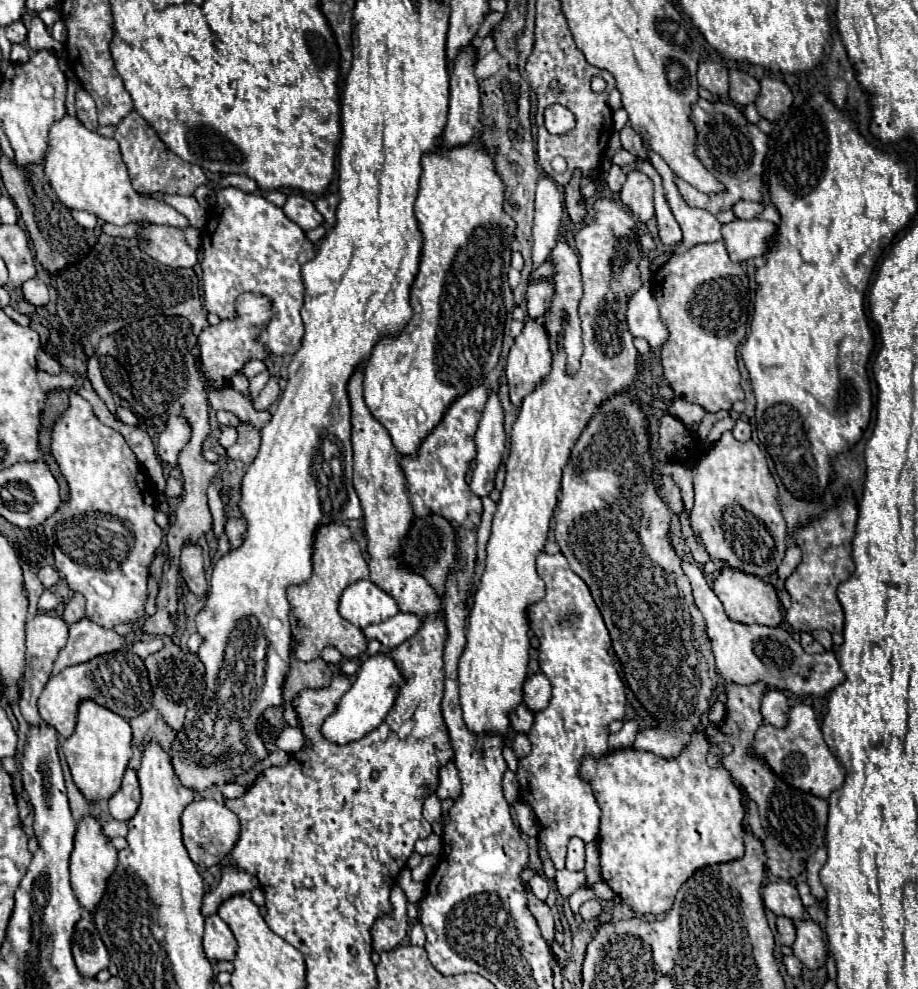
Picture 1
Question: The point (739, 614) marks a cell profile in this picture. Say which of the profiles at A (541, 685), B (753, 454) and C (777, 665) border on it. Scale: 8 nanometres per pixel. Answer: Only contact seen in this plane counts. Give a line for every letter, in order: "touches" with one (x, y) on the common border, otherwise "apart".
A: apart
B: touches (746, 573)
C: touches (732, 619)

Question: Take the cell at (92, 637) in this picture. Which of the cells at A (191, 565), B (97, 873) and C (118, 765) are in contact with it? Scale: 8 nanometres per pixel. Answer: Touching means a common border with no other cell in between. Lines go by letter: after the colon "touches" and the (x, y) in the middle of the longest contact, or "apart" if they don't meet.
A: apart
B: apart
C: apart

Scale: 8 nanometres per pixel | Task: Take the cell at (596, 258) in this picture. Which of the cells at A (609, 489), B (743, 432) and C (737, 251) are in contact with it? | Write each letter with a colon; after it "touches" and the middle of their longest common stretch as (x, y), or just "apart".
A: touches (576, 442)
B: apart
C: apart

